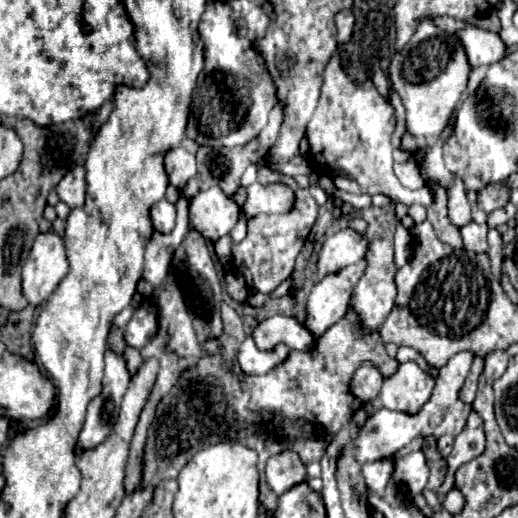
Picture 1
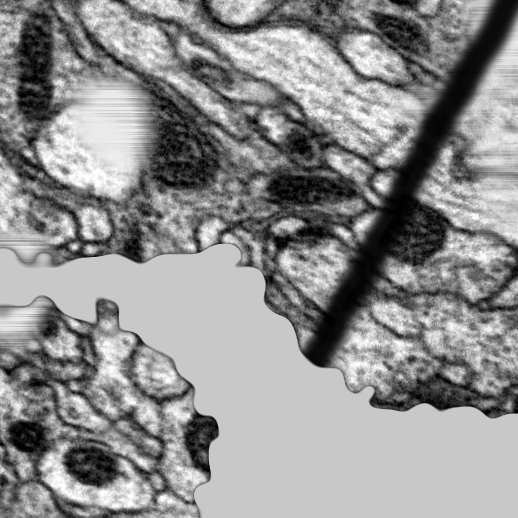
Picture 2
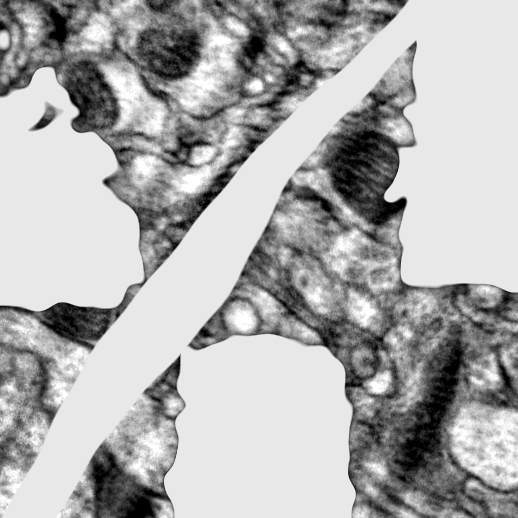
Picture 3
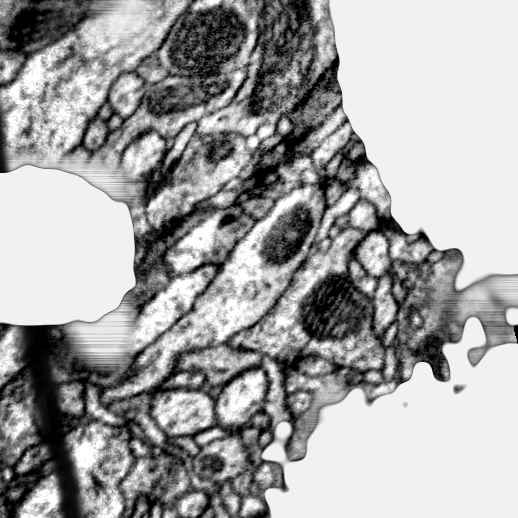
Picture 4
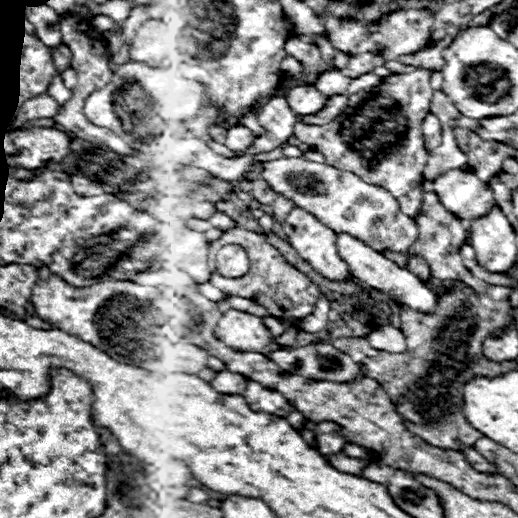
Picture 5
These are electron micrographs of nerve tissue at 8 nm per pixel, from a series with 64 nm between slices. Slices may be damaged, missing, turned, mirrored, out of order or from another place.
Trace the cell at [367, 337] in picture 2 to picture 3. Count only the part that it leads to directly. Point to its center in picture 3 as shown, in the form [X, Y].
[154, 187]

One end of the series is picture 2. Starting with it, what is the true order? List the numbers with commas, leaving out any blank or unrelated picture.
2, 1, 3, 5, 4

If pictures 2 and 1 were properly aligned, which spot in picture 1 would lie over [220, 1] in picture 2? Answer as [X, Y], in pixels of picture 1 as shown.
[38, 411]

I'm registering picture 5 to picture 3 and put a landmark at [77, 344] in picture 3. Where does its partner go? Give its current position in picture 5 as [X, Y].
[129, 367]

